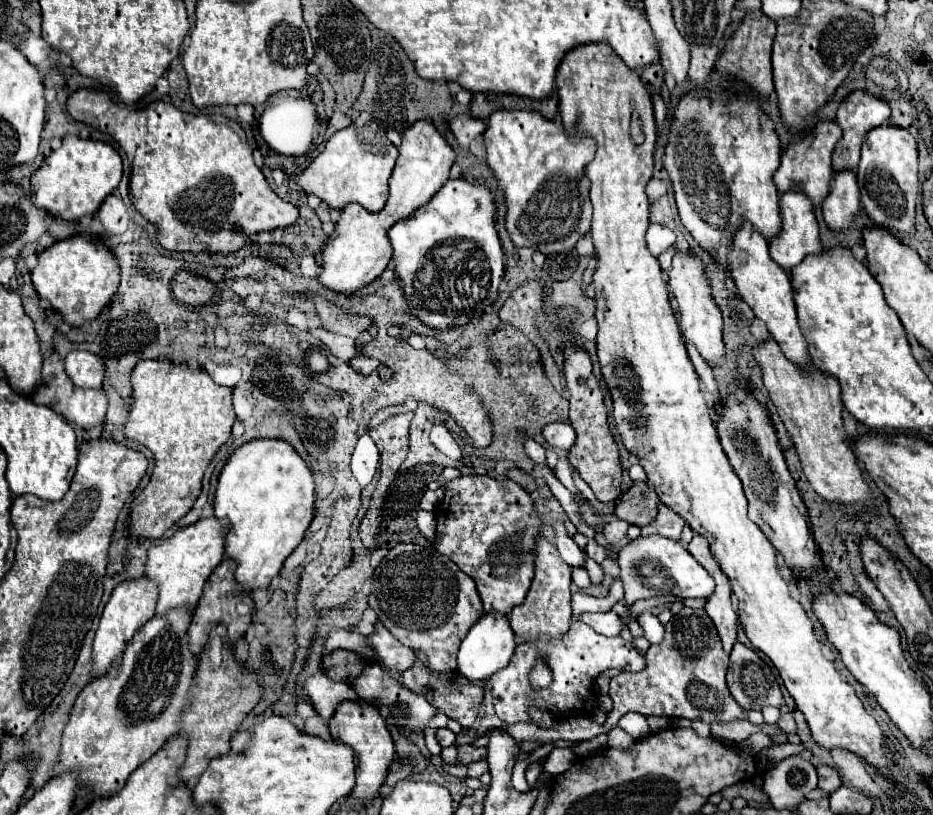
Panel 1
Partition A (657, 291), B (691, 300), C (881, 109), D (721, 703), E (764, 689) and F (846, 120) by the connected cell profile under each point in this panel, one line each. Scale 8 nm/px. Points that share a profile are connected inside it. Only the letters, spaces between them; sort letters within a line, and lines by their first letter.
A
B
C F
D
E

